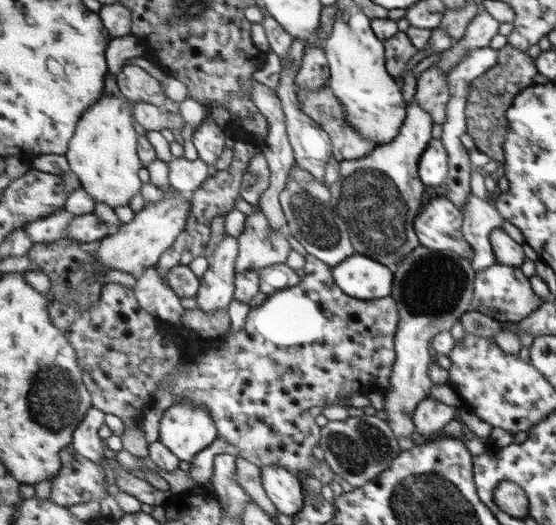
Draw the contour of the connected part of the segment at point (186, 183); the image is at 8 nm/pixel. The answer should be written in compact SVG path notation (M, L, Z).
M200 157L190 161L185 158L172 158L168 161L169 183L178 191L192 195L209 179L209 164Z

